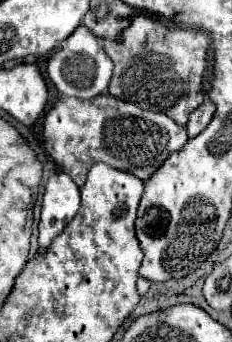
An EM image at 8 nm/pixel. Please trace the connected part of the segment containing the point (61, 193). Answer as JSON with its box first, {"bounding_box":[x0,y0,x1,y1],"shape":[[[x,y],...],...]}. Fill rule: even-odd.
{"bounding_box":[38,173,80,249],"shape":[[[54,173],[44,187],[42,213],[38,223],[38,243],[46,249],[50,241],[66,227],[80,207],[80,189],[66,173]]]}

